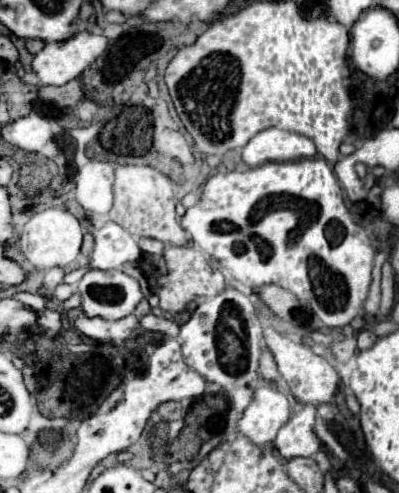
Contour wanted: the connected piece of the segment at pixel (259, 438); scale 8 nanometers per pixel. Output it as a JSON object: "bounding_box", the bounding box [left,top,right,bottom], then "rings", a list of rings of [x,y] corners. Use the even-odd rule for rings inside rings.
{"bounding_box":[238,385,290,445],"rings":[[[264,385],[254,393],[252,403],[238,421],[238,433],[246,435],[254,445],[272,445],[278,429],[290,419],[290,403],[284,393]]]}

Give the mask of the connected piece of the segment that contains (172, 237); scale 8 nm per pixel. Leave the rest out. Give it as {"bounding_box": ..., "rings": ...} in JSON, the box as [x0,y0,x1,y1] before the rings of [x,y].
{"bounding_box":[110,165,186,245],"rings":[[[118,165],[112,183],[114,205],[110,209],[110,219],[122,225],[134,237],[154,237],[170,245],[186,245],[186,233],[178,223],[176,199],[172,181],[152,167],[142,165]]]}

